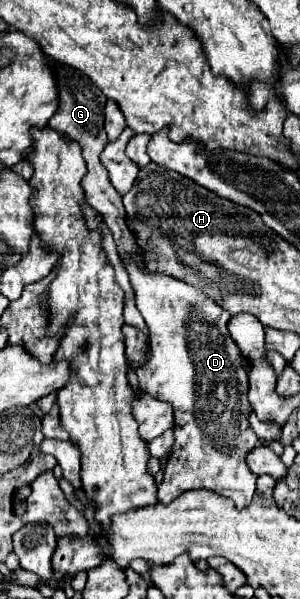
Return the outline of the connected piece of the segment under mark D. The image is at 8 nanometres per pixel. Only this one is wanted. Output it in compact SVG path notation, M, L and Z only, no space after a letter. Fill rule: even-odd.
M125 262L125 268L129 272L129 278L131 278L131 286L135 290L135 302L137 302L137 308L141 312L141 316L145 318L147 326L149 326L149 332L151 332L151 360L145 364L145 366L139 366L137 368L137 378L139 378L139 388L143 388L147 394L163 402L169 402L175 410L175 444L173 444L173 452L167 460L167 466L161 468L159 460L151 457L149 460L149 472L151 474L157 474L159 470L163 470L163 482L159 484L159 500L163 504L171 504L175 498L179 498L183 492L189 492L189 490L199 490L199 488L205 488L205 490L211 490L219 496L225 496L225 498L231 498L235 502L237 508L245 508L251 504L251 498L253 498L253 492L255 492L255 482L257 482L257 476L249 470L249 466L245 464L245 452L249 452L249 448L255 448L255 442L257 442L257 436L255 432L251 430L249 422L247 422L247 416L251 414L251 408L249 408L249 400L247 400L247 390L249 390L249 382L247 382L247 374L241 366L241 360L239 360L239 348L237 344L233 342L233 338L229 336L227 332L227 322L229 322L229 312L225 312L219 304L215 304L213 300L209 300L207 296L201 296L201 292L197 292L195 286L189 286L187 282L181 282L177 278L171 278L171 276L149 276L149 272L145 270L139 270L137 266L133 266L133 262ZM227 420L227 430L233 430L233 448L217 448L213 444L213 440L209 436L215 436L215 428L219 428L219 422L223 426L223 422Z

